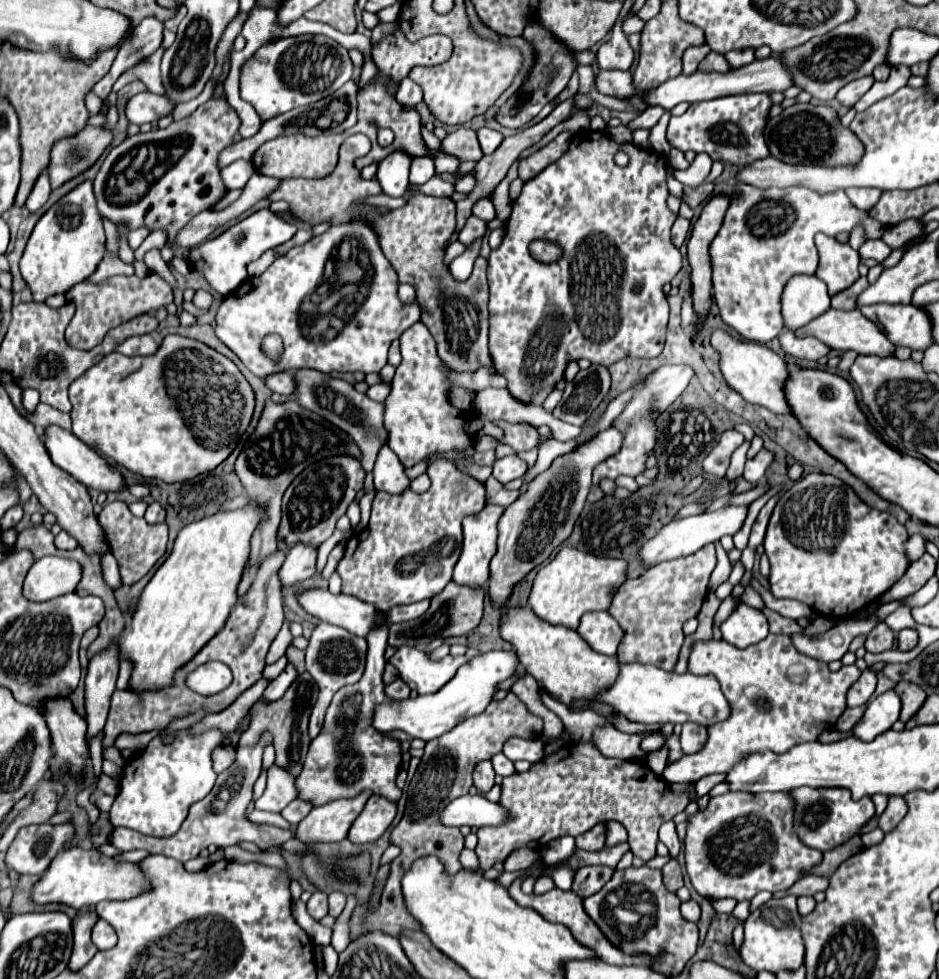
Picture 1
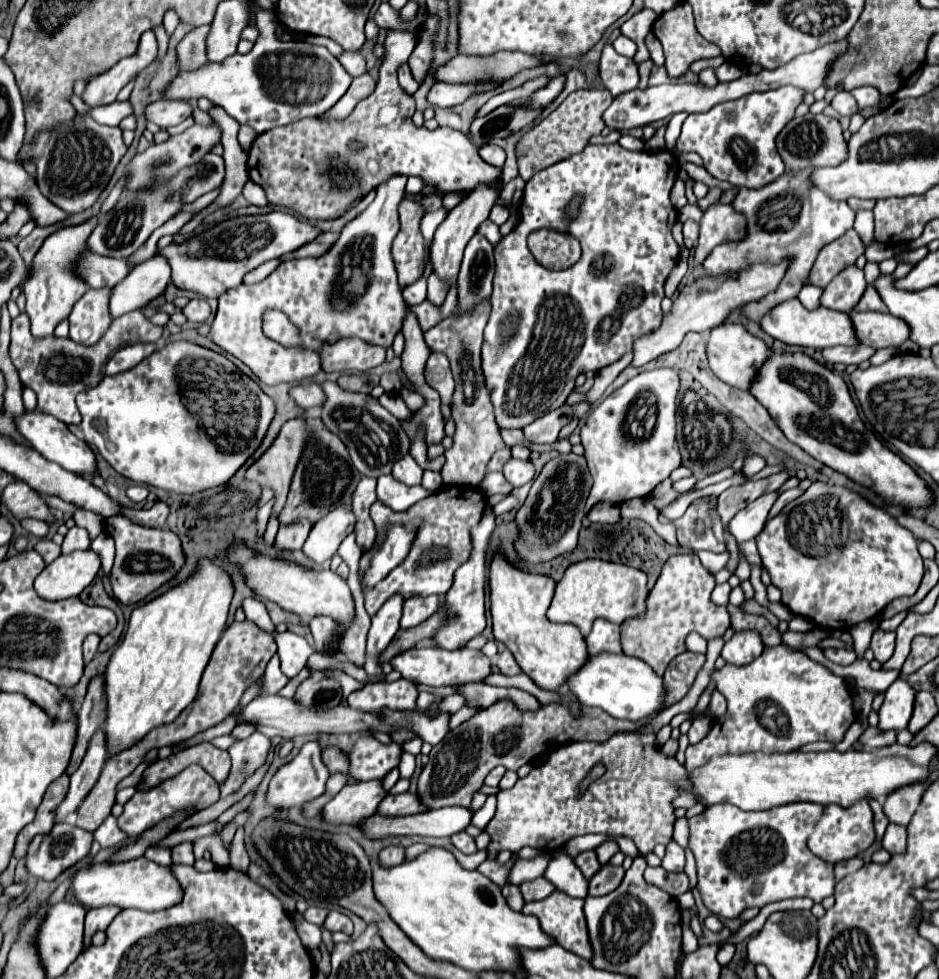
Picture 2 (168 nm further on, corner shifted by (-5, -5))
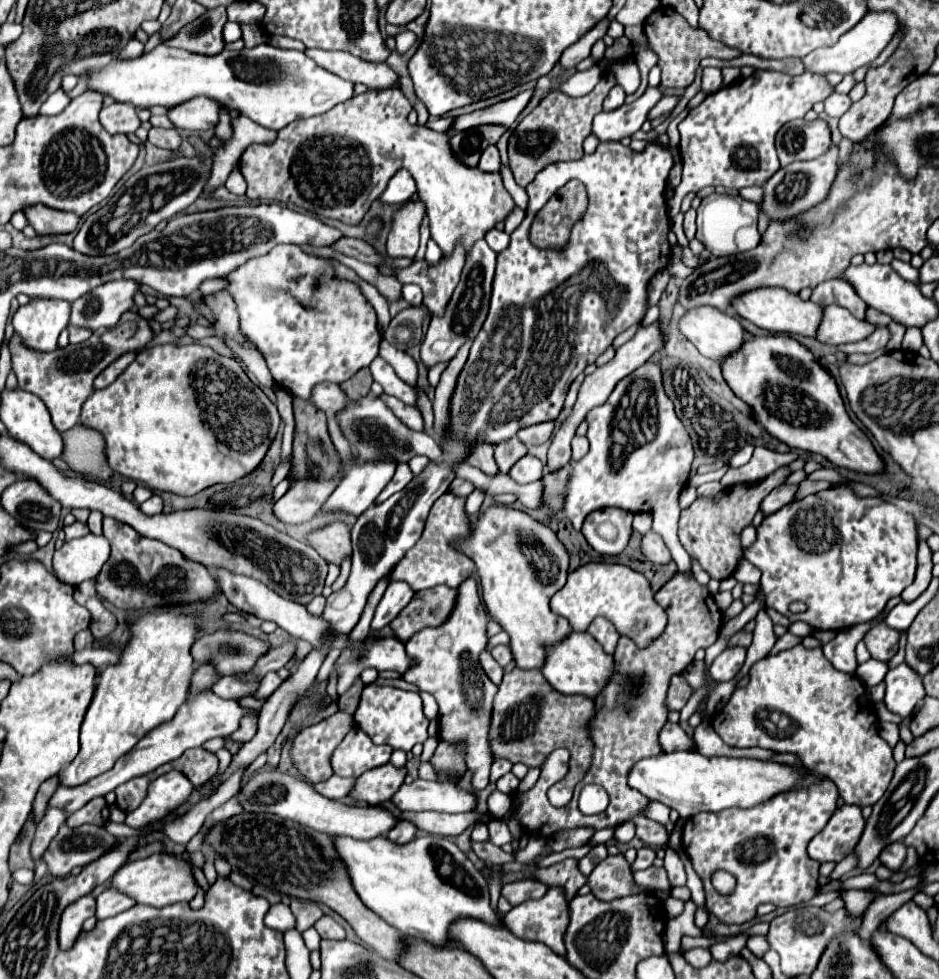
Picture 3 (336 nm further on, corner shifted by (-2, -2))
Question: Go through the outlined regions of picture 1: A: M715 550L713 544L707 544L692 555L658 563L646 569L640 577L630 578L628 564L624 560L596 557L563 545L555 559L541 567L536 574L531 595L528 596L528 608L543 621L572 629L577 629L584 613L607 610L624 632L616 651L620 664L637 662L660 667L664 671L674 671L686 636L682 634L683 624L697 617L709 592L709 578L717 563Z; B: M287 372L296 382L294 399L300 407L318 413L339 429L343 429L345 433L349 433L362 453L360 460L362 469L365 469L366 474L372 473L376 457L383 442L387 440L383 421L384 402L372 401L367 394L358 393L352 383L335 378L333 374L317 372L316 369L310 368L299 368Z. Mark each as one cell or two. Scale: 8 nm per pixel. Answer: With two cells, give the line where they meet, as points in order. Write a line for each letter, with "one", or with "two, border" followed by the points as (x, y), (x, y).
A: two, border (628, 576), (612, 594), (606, 609)
B: one

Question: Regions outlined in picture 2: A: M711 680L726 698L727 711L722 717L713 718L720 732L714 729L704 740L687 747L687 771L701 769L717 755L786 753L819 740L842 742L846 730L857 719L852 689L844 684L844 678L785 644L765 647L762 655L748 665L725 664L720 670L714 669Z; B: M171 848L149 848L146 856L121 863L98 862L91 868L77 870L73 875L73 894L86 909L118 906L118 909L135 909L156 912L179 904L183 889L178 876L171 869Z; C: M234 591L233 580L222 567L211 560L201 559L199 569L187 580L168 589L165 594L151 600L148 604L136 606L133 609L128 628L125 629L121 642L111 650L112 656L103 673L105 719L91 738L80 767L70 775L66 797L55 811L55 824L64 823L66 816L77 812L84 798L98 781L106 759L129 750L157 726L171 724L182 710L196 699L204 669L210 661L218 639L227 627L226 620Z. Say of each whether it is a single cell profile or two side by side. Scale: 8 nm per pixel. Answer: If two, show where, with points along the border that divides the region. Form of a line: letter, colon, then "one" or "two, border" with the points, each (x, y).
A: one
B: two, border (146, 856), (148, 859), (161, 865), (170, 866)
C: two, border (99, 728), (105, 740), (106, 758)

